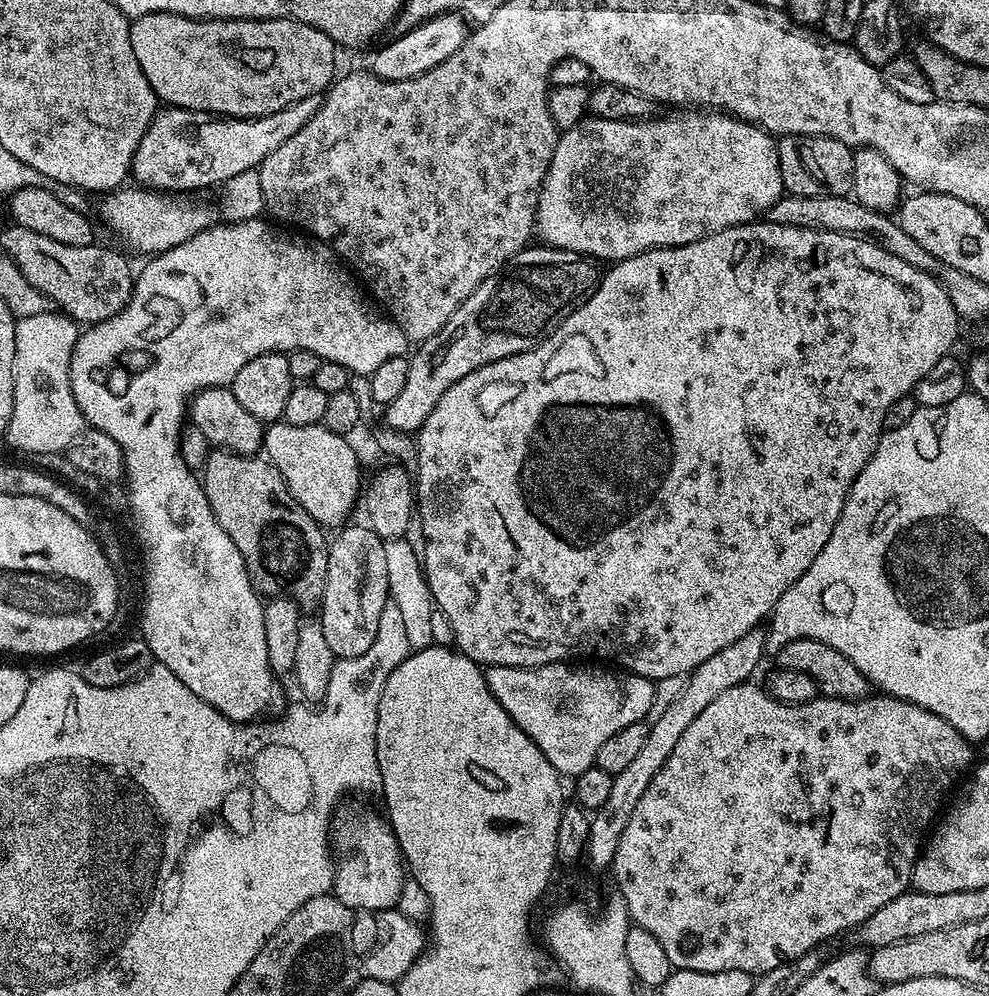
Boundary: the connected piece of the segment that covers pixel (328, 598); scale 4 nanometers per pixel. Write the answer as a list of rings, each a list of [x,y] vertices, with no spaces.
[[[371,528],[339,529],[336,541],[331,541],[328,549],[328,565],[326,566],[326,586],[324,597],[320,600],[318,619],[322,626],[322,634],[326,634],[326,642],[330,650],[341,661],[346,658],[358,658],[358,654],[366,654],[370,646],[374,646],[374,634],[378,634],[378,618],[382,618],[382,610],[390,602],[388,583],[386,582],[386,550],[384,541]]]

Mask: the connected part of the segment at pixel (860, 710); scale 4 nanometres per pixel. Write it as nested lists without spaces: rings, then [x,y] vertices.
[[[756,682],[730,686],[730,690],[718,694],[718,698],[714,698],[714,702],[710,702],[710,706],[706,706],[706,710],[702,710],[702,714],[698,714],[698,718],[694,718],[694,722],[690,722],[690,726],[686,726],[682,738],[678,738],[678,743],[674,746],[674,754],[670,754],[670,758],[666,758],[666,766],[662,766],[662,770],[658,770],[658,774],[654,774],[654,782],[650,782],[650,786],[646,786],[646,794],[640,799],[638,806],[634,806],[634,814],[630,814],[630,822],[626,822],[626,830],[622,830],[622,838],[618,842],[618,850],[612,859],[610,872],[616,875],[616,884],[620,887],[617,888],[618,895],[624,900],[624,905],[628,907],[628,915],[634,921],[635,927],[650,930],[650,934],[654,934],[654,938],[658,938],[658,942],[662,942],[662,947],[666,950],[666,958],[670,958],[673,969],[685,968],[686,970],[698,970],[699,972],[742,970],[753,974],[763,974],[783,964],[792,963],[802,954],[819,949],[823,940],[828,940],[831,936],[846,931],[847,928],[855,929],[863,920],[870,918],[870,914],[874,914],[874,910],[882,910],[882,906],[886,906],[886,902],[894,902],[894,898],[898,898],[902,893],[909,891],[916,857],[922,851],[926,833],[933,827],[934,821],[937,819],[936,811],[939,810],[944,795],[951,790],[952,783],[964,771],[966,771],[965,773],[969,771],[970,765],[973,763],[973,745],[962,733],[954,730],[954,726],[950,726],[950,722],[946,722],[941,716],[926,710],[922,706],[911,704],[908,700],[898,700],[896,697],[887,694],[875,694],[876,696],[868,696],[865,700],[839,700],[836,694],[828,695],[832,696],[820,694],[817,695],[816,699],[805,704],[787,704],[774,699],[761,685],[759,688]]]

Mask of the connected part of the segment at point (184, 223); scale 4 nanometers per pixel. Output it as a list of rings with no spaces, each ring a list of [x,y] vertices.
[[[122,186],[101,197],[100,216],[105,224],[118,230],[134,248],[159,254],[188,241],[196,233],[219,223],[218,212],[208,206],[180,204],[174,198],[138,186]]]

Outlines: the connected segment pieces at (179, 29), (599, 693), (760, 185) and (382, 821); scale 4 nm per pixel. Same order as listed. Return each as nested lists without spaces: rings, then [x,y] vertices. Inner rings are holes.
[[[151,12],[131,21],[130,46],[134,46],[138,66],[142,66],[150,86],[165,105],[210,112],[225,118],[255,118],[286,110],[286,106],[302,102],[302,98],[320,96],[337,75],[337,45],[322,30],[287,18],[195,20],[193,16]]]
[[[561,662],[544,664],[541,668],[515,668],[514,666],[491,666],[484,672],[486,682],[494,698],[510,714],[512,721],[529,736],[546,754],[550,766],[564,778],[581,776],[587,768],[593,767],[596,755],[613,734],[623,730],[634,722],[644,720],[654,702],[656,685],[645,676],[636,676],[633,672],[615,670],[607,672],[607,667],[575,668],[575,663]]]
[[[672,110],[669,116],[657,115],[655,118],[645,118],[642,120],[601,120],[599,118],[585,118],[574,127],[559,133],[556,141],[556,149],[554,150],[554,158],[550,158],[550,166],[546,170],[546,178],[544,183],[540,185],[540,197],[538,198],[538,206],[536,207],[536,227],[534,229],[537,237],[541,236],[543,243],[550,248],[561,248],[567,252],[576,252],[579,256],[587,256],[593,261],[608,260],[607,262],[615,262],[617,260],[625,260],[631,256],[637,256],[640,252],[648,252],[651,248],[677,248],[683,244],[689,244],[695,240],[701,240],[703,236],[709,236],[711,232],[720,232],[724,228],[733,228],[739,224],[750,224],[759,221],[761,217],[767,213],[770,206],[774,206],[774,202],[778,202],[780,197],[785,195],[784,183],[782,182],[782,170],[778,162],[778,150],[776,149],[777,141],[771,132],[764,131],[757,124],[749,124],[747,120],[739,120],[736,116],[729,116],[727,112],[719,110]]]
[[[341,803],[337,807],[334,813],[334,827],[330,832],[331,843],[339,856],[334,864],[332,892],[346,907],[355,908],[358,912],[377,913],[395,909],[400,903],[402,886],[406,879],[406,865],[404,857],[400,855],[400,843],[392,832],[391,824],[381,813],[379,816],[374,809],[367,808],[364,804],[348,803]]]

